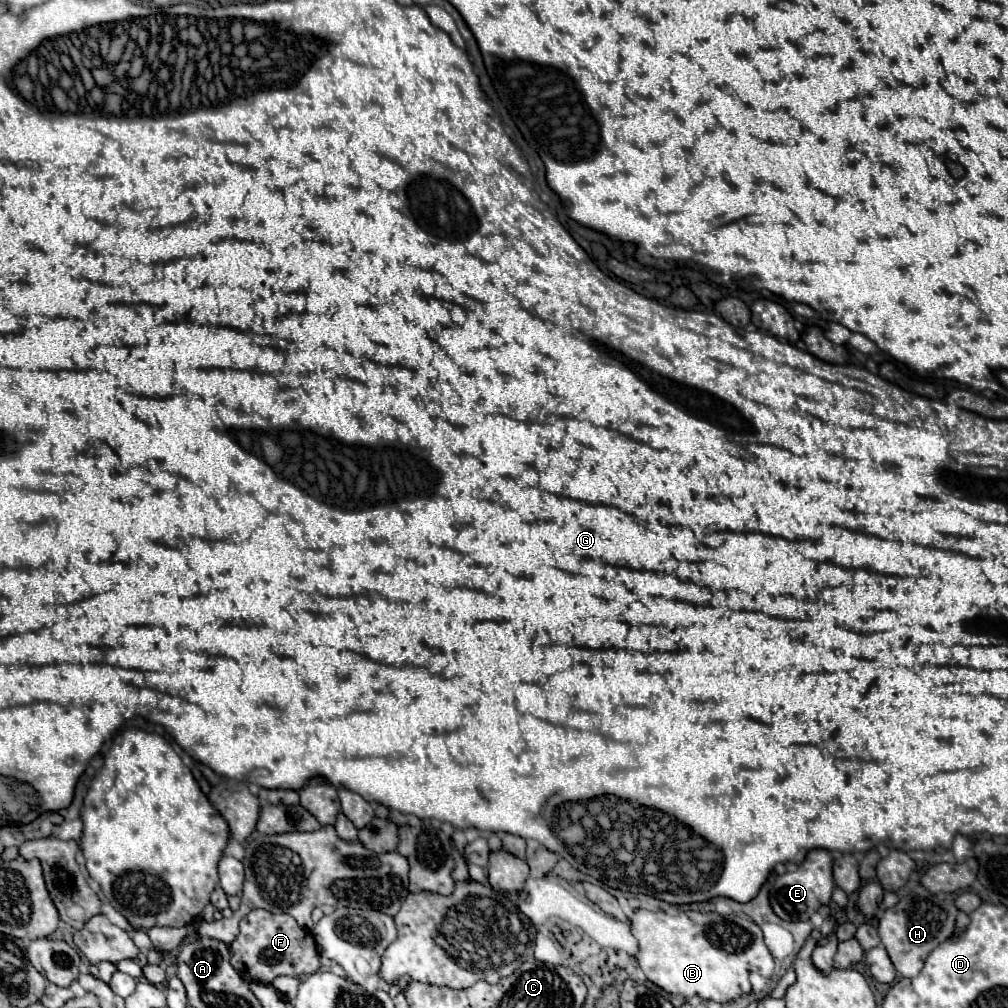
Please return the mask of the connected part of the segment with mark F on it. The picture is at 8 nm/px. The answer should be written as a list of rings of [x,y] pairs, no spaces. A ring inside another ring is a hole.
[[[251,909],[239,923],[239,935],[229,945],[231,965],[249,981],[271,983],[279,975],[311,975],[321,969],[319,951],[313,935],[299,927],[291,915],[275,915],[263,909]]]

